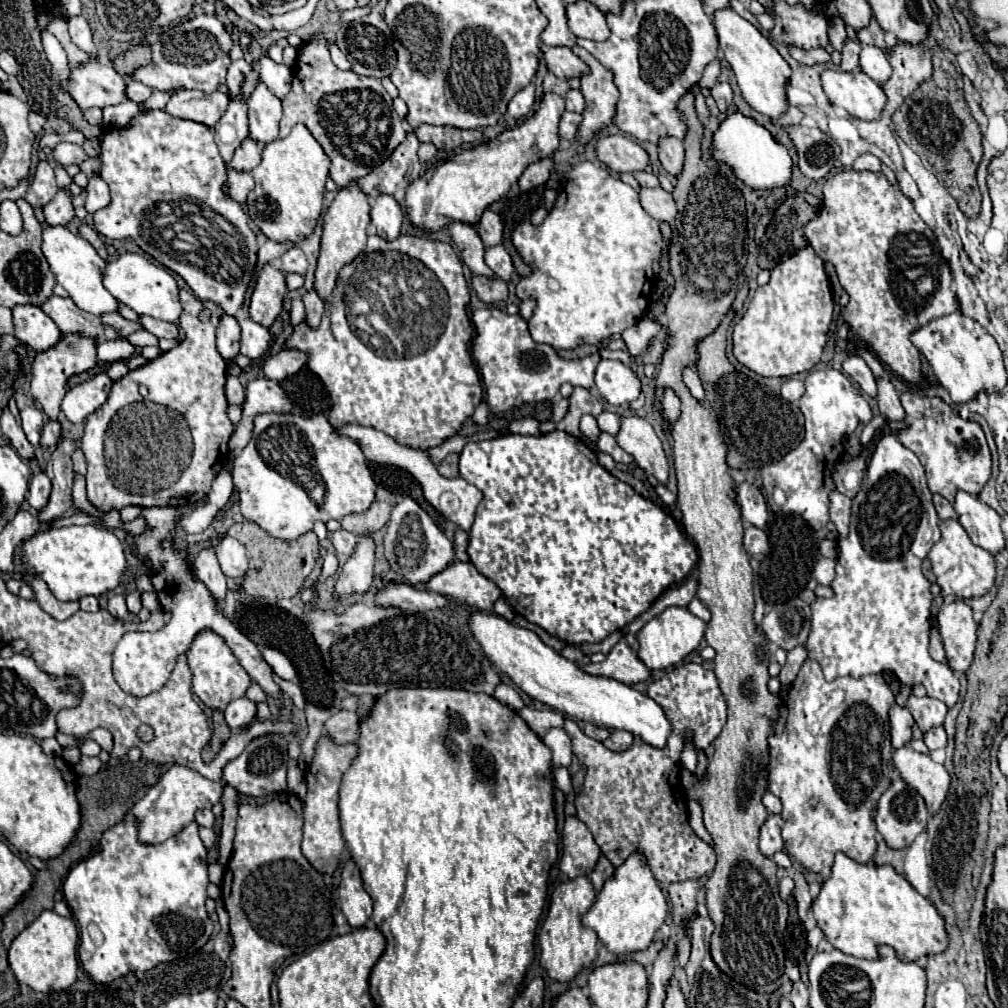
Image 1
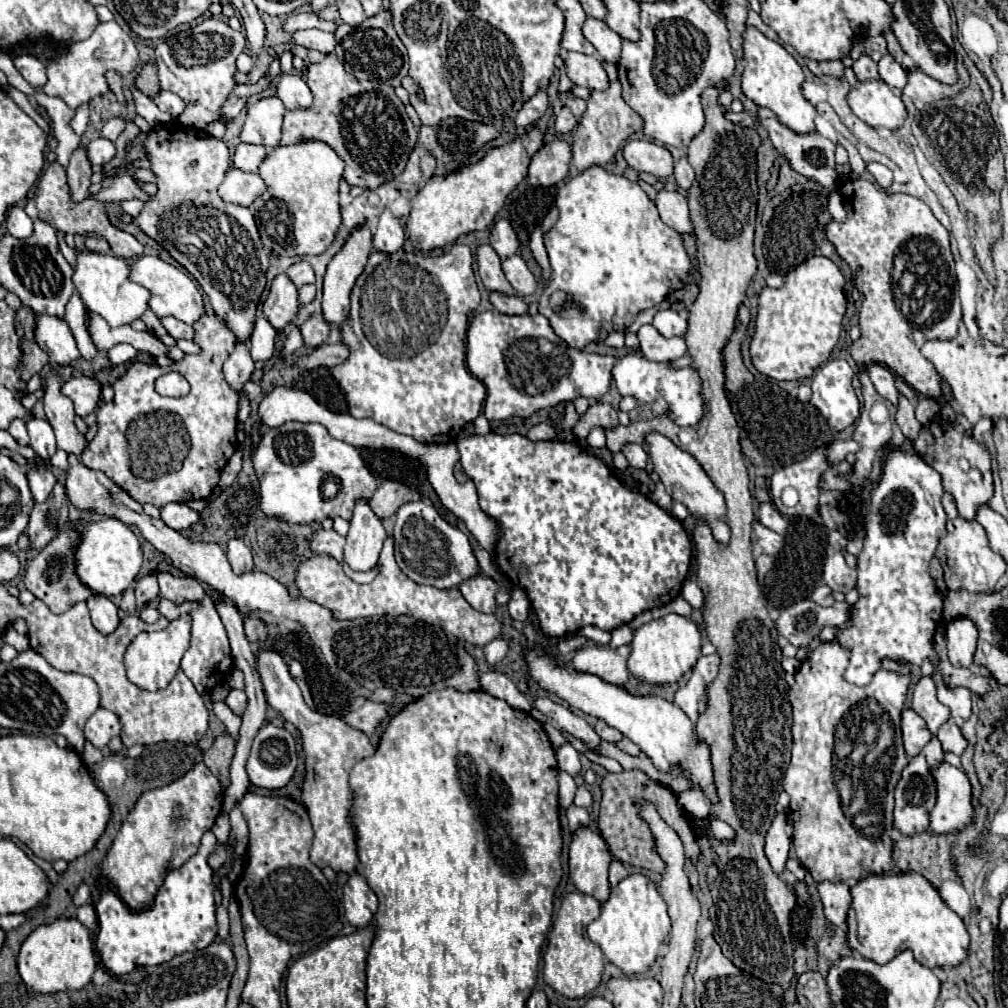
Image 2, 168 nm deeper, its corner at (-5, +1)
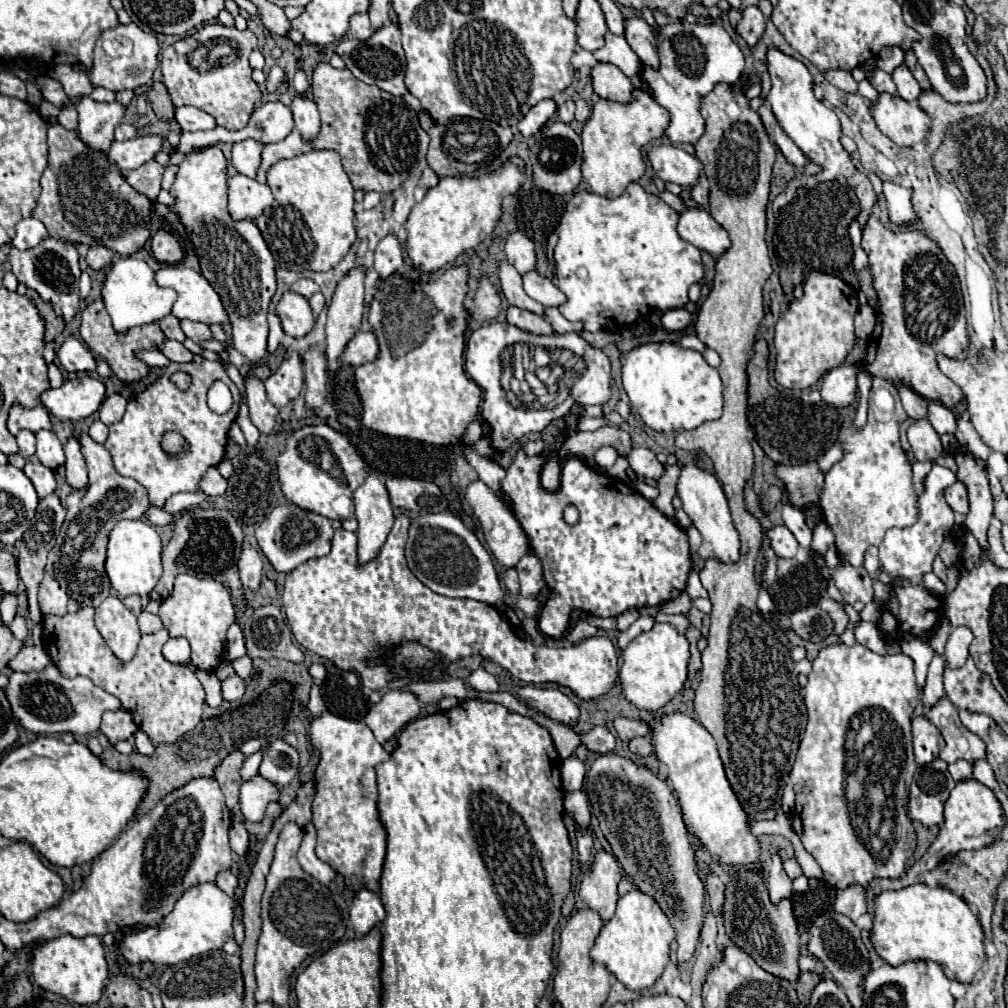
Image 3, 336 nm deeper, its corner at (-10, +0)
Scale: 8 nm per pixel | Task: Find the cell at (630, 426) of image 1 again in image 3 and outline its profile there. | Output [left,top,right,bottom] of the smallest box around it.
[676,464,740,564]

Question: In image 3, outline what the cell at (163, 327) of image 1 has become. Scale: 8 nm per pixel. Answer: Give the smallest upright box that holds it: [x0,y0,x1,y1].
[180,320,212,342]

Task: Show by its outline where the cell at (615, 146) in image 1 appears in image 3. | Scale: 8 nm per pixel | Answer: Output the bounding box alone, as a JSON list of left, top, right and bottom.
[648,144,702,188]

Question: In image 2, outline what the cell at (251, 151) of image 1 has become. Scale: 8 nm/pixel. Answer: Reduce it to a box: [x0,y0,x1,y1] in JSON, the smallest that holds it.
[233,143,267,173]

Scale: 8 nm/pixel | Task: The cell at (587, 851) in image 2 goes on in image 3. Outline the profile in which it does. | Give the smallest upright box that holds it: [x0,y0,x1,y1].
[580,852,620,922]

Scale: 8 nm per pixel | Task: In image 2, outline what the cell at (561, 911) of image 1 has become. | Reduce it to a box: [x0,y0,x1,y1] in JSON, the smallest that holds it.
[543,891,605,999]

